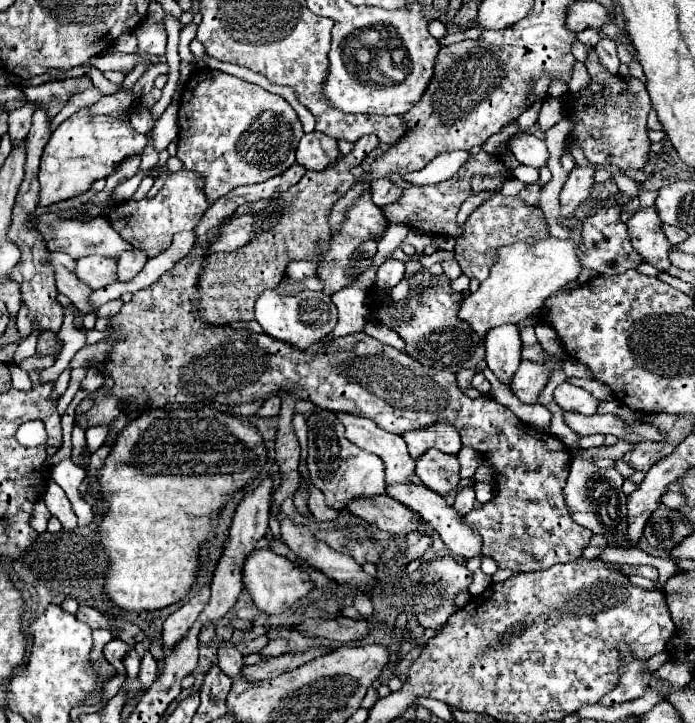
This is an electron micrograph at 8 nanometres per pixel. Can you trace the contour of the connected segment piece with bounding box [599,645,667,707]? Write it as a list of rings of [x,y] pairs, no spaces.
[[[619,645],[619,653],[621,653],[621,657],[623,657],[625,671],[623,671],[617,687],[615,687],[613,691],[609,691],[609,693],[599,701],[601,705],[613,707],[613,705],[619,705],[619,703],[637,699],[637,697],[647,689],[647,685],[651,685],[651,689],[659,689],[659,691],[665,691],[665,689],[667,689],[667,683],[665,683],[665,681],[659,681],[659,679],[655,677],[655,673],[645,673],[645,671],[643,671],[645,661],[635,659],[627,645]]]

